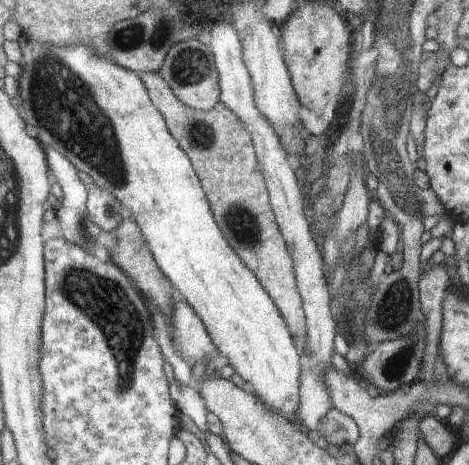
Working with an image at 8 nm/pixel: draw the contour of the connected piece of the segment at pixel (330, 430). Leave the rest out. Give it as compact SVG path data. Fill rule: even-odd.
M336 408L329 409L329 413L321 419L315 434L318 437L324 435L328 444L339 448L345 443L355 446L360 440L360 430L357 423Z

